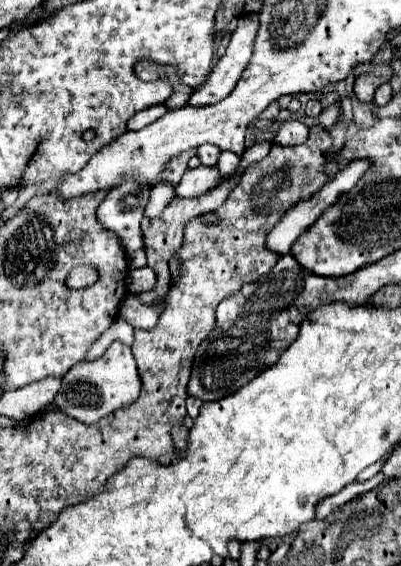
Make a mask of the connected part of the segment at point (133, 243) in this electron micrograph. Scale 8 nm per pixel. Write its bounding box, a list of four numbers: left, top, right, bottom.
[98,183,150,251]

